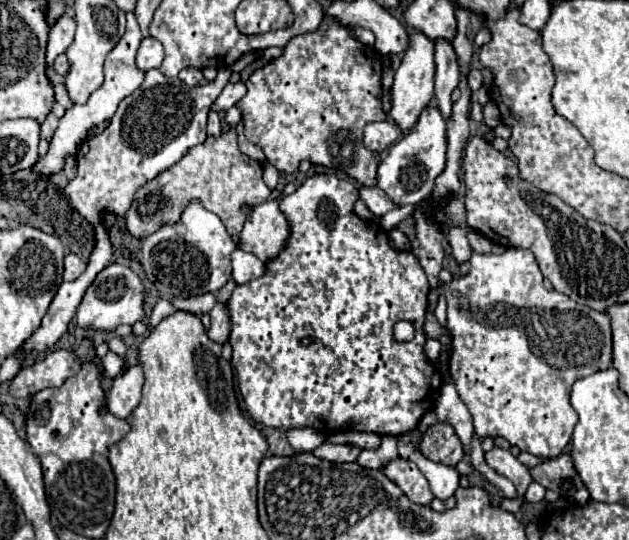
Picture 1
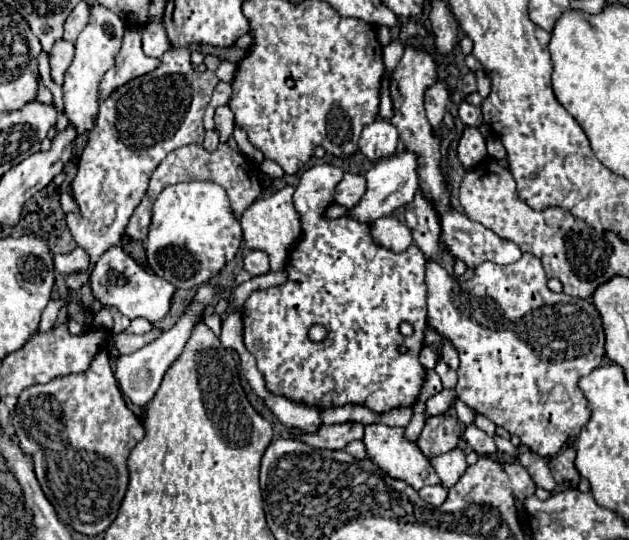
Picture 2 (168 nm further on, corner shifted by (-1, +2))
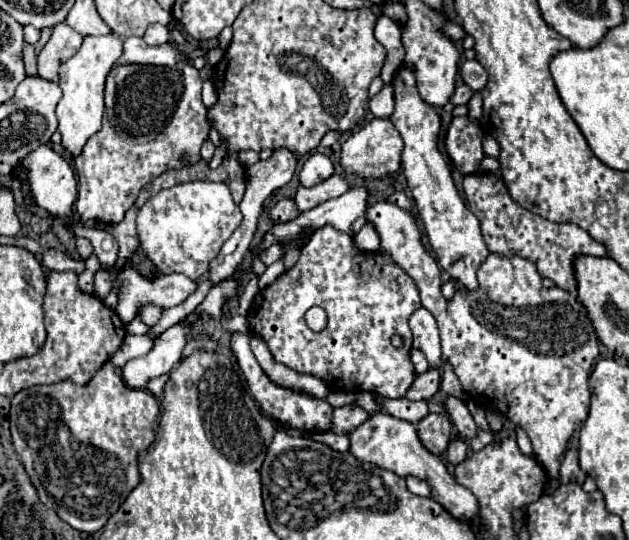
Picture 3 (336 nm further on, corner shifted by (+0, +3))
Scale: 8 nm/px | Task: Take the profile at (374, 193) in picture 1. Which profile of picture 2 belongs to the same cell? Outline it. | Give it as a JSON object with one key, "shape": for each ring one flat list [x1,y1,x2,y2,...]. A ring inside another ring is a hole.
{"shape":[[345,172,345,174,343,174,343,180,335,186,333,204,351,208,351,206,355,206,355,204,361,200,363,192,365,192,365,178,359,176,359,174]]}

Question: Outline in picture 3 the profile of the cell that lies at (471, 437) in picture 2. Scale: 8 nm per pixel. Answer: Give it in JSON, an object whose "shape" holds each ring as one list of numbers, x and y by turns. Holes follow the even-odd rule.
{"shape":[[448,397,446,409,448,409,448,413,450,413,450,417,452,417,452,421,454,421,454,425,456,425,458,433,460,433,460,437,474,439,478,435,478,425,474,423,474,419,472,419,472,415,466,409,466,405,464,405,462,399]]}

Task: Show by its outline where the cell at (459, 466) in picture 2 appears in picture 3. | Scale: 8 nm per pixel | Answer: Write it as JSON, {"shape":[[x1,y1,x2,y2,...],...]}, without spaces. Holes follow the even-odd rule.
{"shape":[[454,439,450,443,450,447,446,449,446,459,450,465,462,463,462,459,466,459,466,455,468,455,468,445,464,439]]}

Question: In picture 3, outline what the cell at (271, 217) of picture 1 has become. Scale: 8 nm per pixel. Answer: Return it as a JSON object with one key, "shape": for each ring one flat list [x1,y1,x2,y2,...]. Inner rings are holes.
{"shape":[[284,197,284,199,280,199,280,201,276,201,276,203,274,203,274,207,268,211,268,215,270,215,272,225,278,225,278,223,294,221,294,219,300,215,300,211,298,211,298,207,296,207,294,199]]}

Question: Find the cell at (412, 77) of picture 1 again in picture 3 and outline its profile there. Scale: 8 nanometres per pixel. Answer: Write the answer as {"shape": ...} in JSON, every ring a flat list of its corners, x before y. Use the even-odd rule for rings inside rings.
{"shape":[[402,65,392,79,392,89,394,89,396,109,390,117,390,121,404,139,404,151,402,151,404,177,406,177,408,189,414,195,418,215,422,217,422,221,426,225,426,235,430,239,430,245,436,253,440,267,446,273,450,273,456,281,464,283,468,289,476,289,478,287,476,269,484,263,484,259,490,255,490,251,482,239,478,217,466,209,466,205,460,199,458,189,452,181,450,165,438,151,440,117,428,103,422,103,418,89,416,89,414,67]]}

